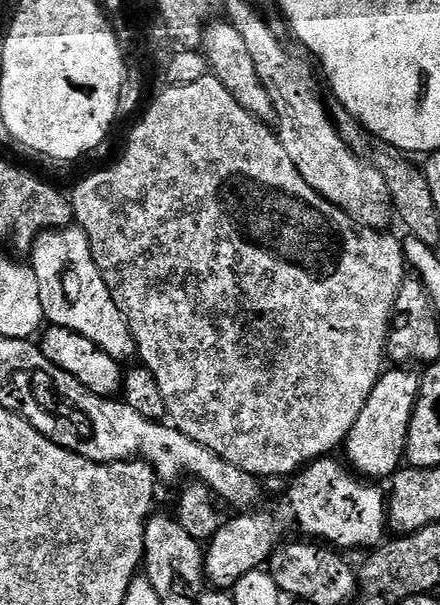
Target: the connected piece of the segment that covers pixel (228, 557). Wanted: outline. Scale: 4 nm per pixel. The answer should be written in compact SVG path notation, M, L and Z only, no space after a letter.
M336 458L316 460L291 477L289 484L292 485L280 508L281 517L272 512L248 510L236 514L233 520L225 519L218 534L207 541L204 574L213 588L235 589L238 581L246 578L246 574L263 569L281 543L284 520L293 520L308 535L305 537L315 538L340 550L372 550L385 539L384 527L387 529L390 524L385 489L380 489L383 487L379 483L361 478L347 463L339 464Z

